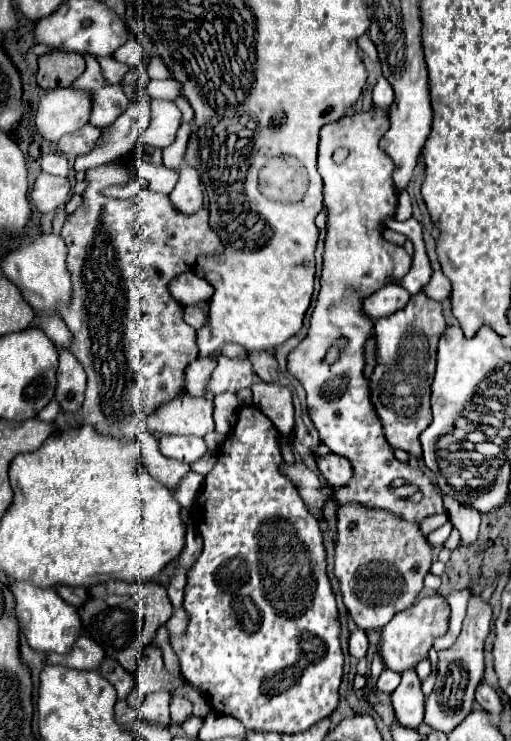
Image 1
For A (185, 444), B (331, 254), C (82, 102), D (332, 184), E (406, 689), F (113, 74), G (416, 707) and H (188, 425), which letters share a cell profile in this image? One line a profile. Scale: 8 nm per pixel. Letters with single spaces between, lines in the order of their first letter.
A
B D
C
E G
F
H

